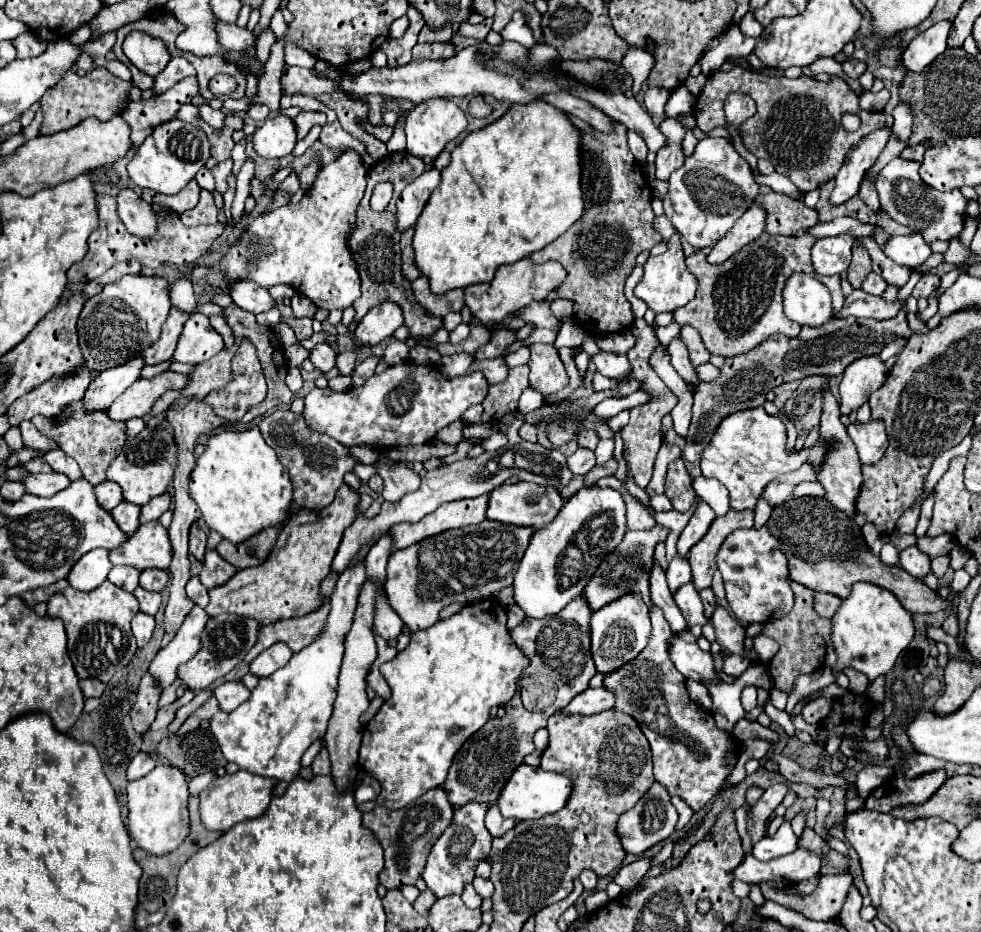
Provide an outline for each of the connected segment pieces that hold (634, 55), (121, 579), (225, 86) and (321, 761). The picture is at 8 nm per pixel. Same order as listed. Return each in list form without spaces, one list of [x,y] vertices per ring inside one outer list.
[[[632,48],[622,58],[622,66],[633,78],[632,92],[635,97],[641,89],[642,82],[648,78],[650,70],[654,68],[654,56],[650,56],[650,52],[646,52],[646,50]]]
[[[114,566],[108,574],[108,580],[128,592],[134,592],[134,588],[138,586],[138,578],[140,578],[140,570],[132,568],[132,566]]]
[[[226,74],[216,76],[216,94],[232,94],[236,90],[236,80]]]
[[[322,748],[318,752],[318,756],[314,758],[312,770],[314,770],[314,774],[330,774],[330,760],[328,760],[328,750],[326,748]]]

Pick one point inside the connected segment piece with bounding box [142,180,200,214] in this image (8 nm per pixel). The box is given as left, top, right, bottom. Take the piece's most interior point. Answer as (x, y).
(188, 198)

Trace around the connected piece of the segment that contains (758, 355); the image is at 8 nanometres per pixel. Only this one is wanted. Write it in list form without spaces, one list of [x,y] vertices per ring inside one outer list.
[[[902,310],[896,318],[884,320],[884,322],[856,320],[854,326],[842,328],[834,334],[828,334],[816,340],[802,340],[802,338],[788,338],[782,334],[774,334],[770,336],[770,340],[766,340],[766,344],[750,350],[748,354],[726,358],[720,378],[714,382],[698,384],[694,392],[694,412],[692,412],[692,422],[688,430],[688,444],[682,450],[682,458],[688,462],[690,474],[694,478],[700,476],[700,454],[710,444],[716,428],[726,416],[734,412],[742,412],[746,408],[764,406],[766,392],[774,390],[776,386],[784,382],[794,382],[798,378],[806,378],[812,374],[840,376],[844,368],[852,364],[854,360],[862,356],[870,356],[870,354],[880,354],[884,344],[888,344],[894,336],[910,338],[912,330],[908,328],[904,314],[906,312]]]

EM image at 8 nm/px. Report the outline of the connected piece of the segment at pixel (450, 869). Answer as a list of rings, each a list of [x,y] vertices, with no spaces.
[[[468,802],[454,810],[454,818],[450,826],[444,830],[444,834],[438,838],[438,842],[432,846],[432,852],[428,854],[426,870],[422,874],[426,886],[438,896],[448,896],[454,892],[462,892],[464,884],[474,880],[474,868],[480,860],[488,858],[492,836],[484,826],[484,814],[490,808],[490,804],[484,802]]]

